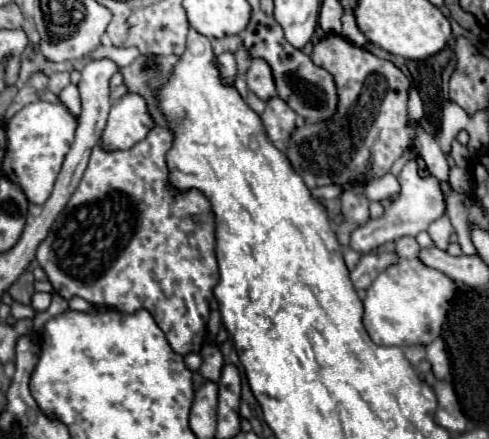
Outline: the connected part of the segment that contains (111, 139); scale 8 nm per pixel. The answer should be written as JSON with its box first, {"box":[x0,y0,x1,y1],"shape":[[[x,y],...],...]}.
{"box":[100,93,152,151],"shape":[[[126,93],[110,107],[106,127],[100,135],[100,147],[106,151],[130,149],[146,137],[150,125],[152,121],[146,113],[146,101],[140,95]]]}

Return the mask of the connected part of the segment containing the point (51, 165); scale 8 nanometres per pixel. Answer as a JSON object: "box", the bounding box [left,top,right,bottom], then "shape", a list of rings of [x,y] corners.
{"box":[2,101,76,205],"shape":[[[34,101],[24,105],[4,127],[6,131],[6,155],[2,161],[2,173],[14,181],[28,197],[30,203],[42,205],[50,197],[50,189],[60,173],[68,145],[74,141],[76,119],[64,105]]]}

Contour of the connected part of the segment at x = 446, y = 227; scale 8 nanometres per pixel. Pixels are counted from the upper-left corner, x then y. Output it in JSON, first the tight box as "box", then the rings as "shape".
{"box":[429,214,453,251],"shape":[[[445,214],[439,220],[434,222],[429,229],[429,235],[436,247],[446,251],[449,244],[449,237],[453,232],[453,227],[450,223],[449,217]]]}

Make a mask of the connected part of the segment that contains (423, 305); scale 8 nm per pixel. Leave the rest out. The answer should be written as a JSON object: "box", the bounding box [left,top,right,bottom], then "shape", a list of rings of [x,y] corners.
{"box":[364,237,456,345],"shape":[[[400,237],[394,249],[398,261],[384,269],[368,287],[364,299],[364,325],[378,345],[428,345],[440,337],[450,299],[456,293],[456,283],[442,271],[426,267],[418,253],[420,245],[414,237]]]}

